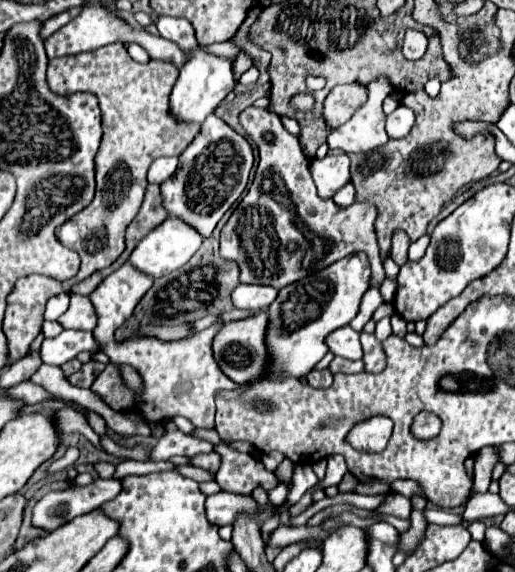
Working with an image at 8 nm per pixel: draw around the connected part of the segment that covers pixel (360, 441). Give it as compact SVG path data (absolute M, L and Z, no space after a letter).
M385 416L361 420L349 430L345 442L361 452L379 452L387 446L393 429L392 421Z

